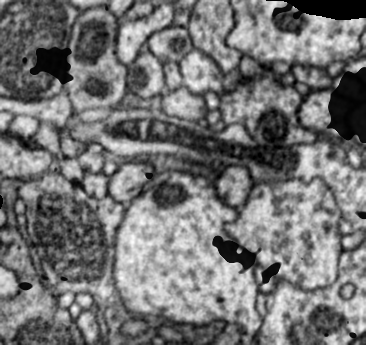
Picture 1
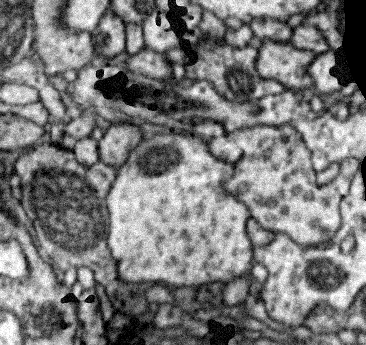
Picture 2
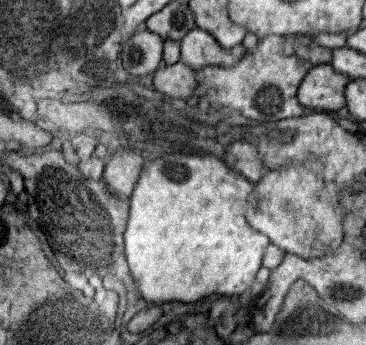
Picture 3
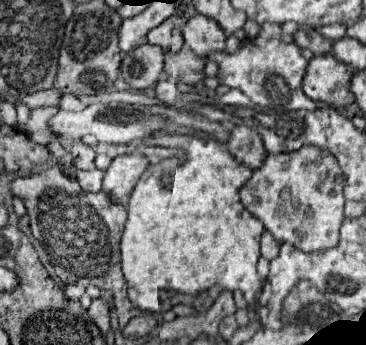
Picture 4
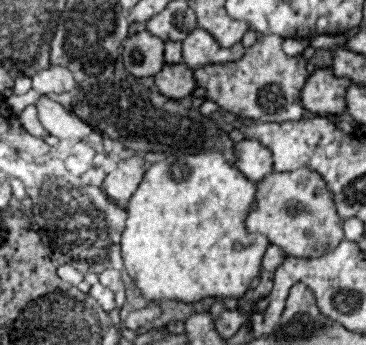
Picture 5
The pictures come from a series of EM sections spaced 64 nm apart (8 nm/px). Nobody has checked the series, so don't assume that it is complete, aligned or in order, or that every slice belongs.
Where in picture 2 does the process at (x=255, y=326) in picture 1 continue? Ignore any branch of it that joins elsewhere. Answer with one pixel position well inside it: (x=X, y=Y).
(x=170, y=223)

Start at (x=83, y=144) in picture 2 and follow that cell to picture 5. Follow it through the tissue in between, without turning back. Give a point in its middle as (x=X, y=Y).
(x=95, y=177)

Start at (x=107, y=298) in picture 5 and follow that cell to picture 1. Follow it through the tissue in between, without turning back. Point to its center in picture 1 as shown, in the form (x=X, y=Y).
(x=86, y=322)

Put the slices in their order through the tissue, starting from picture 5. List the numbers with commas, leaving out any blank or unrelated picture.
5, 3, 4, 1, 2

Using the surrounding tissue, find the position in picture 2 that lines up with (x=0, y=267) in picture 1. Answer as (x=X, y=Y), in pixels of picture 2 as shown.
(x=0, y=243)

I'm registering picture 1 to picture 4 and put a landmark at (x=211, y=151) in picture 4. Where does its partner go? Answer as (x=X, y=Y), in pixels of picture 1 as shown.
(x=205, y=190)

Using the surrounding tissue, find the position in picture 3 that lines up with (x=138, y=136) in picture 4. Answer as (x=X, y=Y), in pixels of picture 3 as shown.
(x=139, y=128)

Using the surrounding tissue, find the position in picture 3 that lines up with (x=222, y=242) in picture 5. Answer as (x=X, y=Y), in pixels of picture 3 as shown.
(x=226, y=241)

